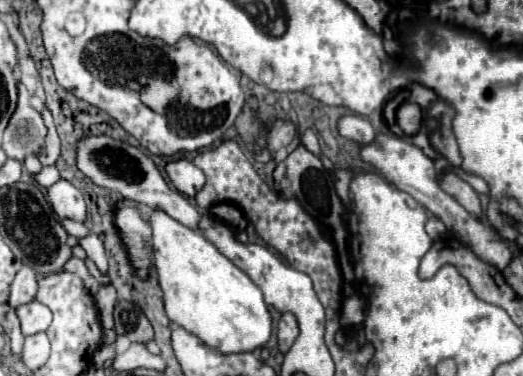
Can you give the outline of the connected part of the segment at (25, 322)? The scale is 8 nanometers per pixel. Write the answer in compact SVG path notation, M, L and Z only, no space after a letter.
M29 302L19 306L17 316L21 320L21 330L25 336L43 332L51 324L51 310L39 302Z

